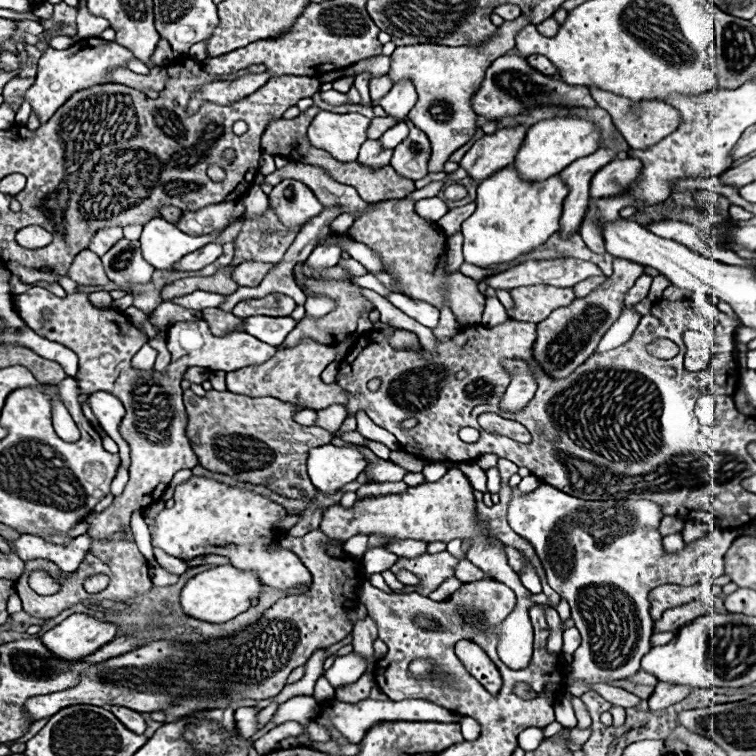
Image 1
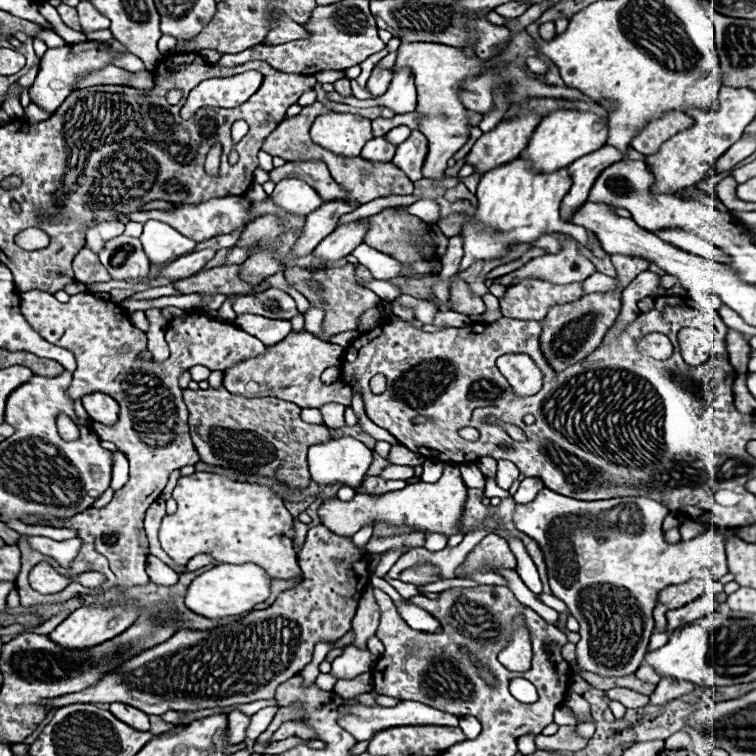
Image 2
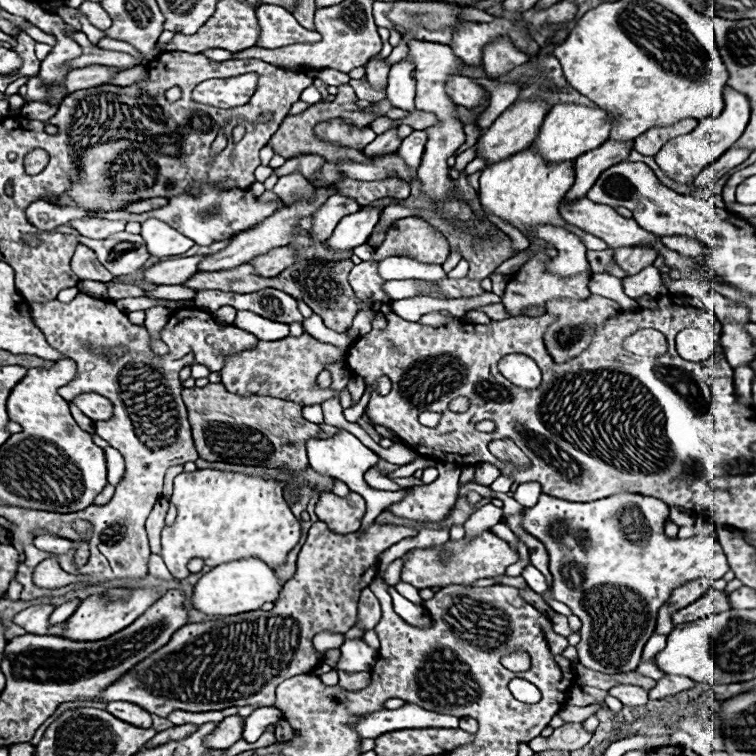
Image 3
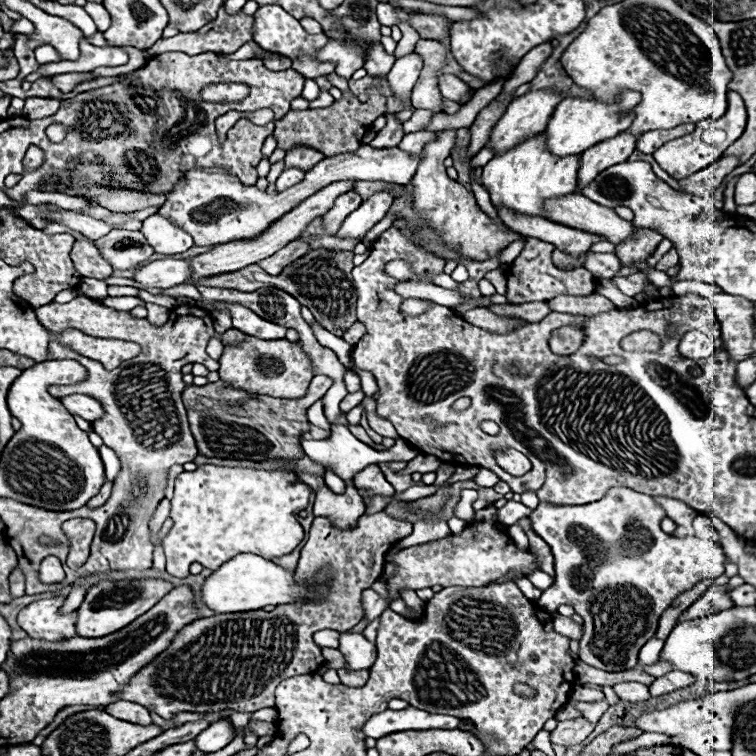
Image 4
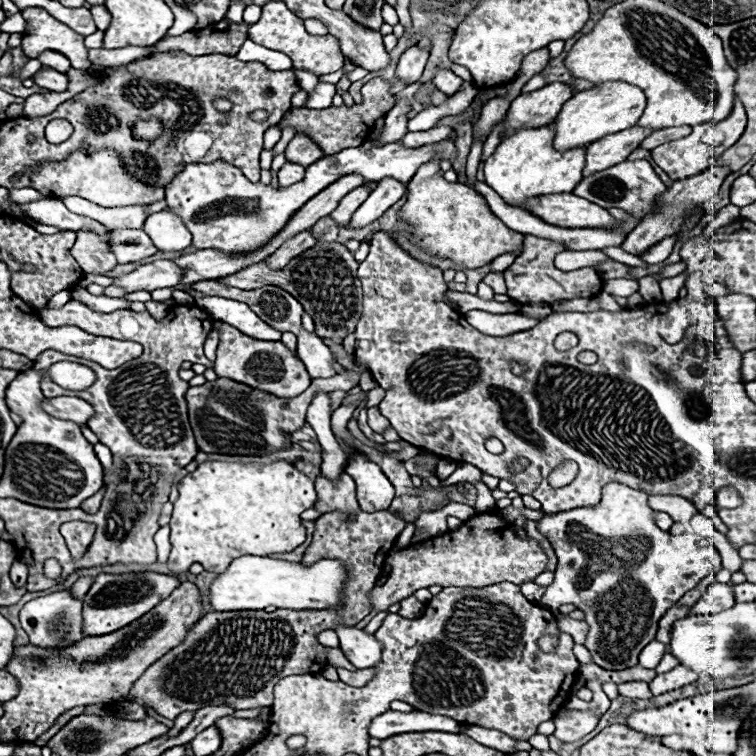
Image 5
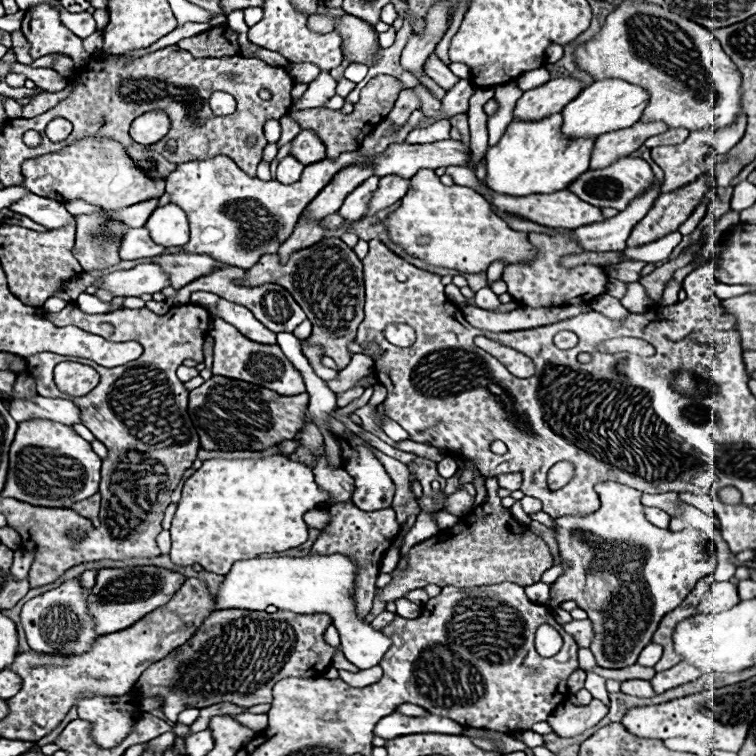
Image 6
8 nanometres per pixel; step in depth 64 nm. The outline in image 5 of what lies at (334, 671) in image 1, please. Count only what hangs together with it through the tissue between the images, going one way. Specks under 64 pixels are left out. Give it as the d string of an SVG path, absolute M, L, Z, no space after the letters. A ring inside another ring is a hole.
M342 626L336 632L340 636L340 650L346 654L346 658L352 662L354 668L364 670L376 666L382 654L382 646L374 636L354 626L350 628Z

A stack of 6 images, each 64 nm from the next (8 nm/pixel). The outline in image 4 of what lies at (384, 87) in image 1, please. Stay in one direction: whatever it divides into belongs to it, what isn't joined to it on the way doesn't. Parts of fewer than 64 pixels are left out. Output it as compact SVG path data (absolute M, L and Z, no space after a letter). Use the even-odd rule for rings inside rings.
M378 44L378 46L372 46L372 48L368 50L364 68L368 70L368 76L382 78L382 76L386 76L386 74L390 72L394 60L396 60L396 58L390 56L390 54L386 54L384 48L382 48L382 44Z

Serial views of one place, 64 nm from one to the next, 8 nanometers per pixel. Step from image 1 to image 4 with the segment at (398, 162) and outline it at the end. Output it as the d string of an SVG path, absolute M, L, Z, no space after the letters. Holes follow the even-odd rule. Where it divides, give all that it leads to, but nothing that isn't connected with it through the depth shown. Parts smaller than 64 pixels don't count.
M418 130L418 132L406 134L400 142L400 150L408 152L408 154L420 154L424 144L430 142L432 138L434 138L434 132L428 132L428 130Z

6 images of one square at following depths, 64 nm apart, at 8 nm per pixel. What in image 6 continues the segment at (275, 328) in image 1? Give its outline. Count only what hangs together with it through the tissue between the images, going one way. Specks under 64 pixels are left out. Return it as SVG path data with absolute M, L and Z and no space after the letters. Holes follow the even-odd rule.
M220 298L216 302L214 308L208 308L214 316L218 318L224 318L228 324L236 326L246 338L254 340L254 342L260 342L260 344L276 344L276 332L268 330L260 320L254 318L254 314L240 306L240 304L232 304L224 298Z

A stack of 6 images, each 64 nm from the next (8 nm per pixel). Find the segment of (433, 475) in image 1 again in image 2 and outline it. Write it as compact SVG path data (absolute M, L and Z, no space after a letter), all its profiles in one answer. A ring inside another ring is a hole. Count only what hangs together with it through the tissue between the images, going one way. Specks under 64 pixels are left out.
M427 459L426 462L422 464L422 480L424 482L436 482L444 470L444 464L442 462L435 462Z

